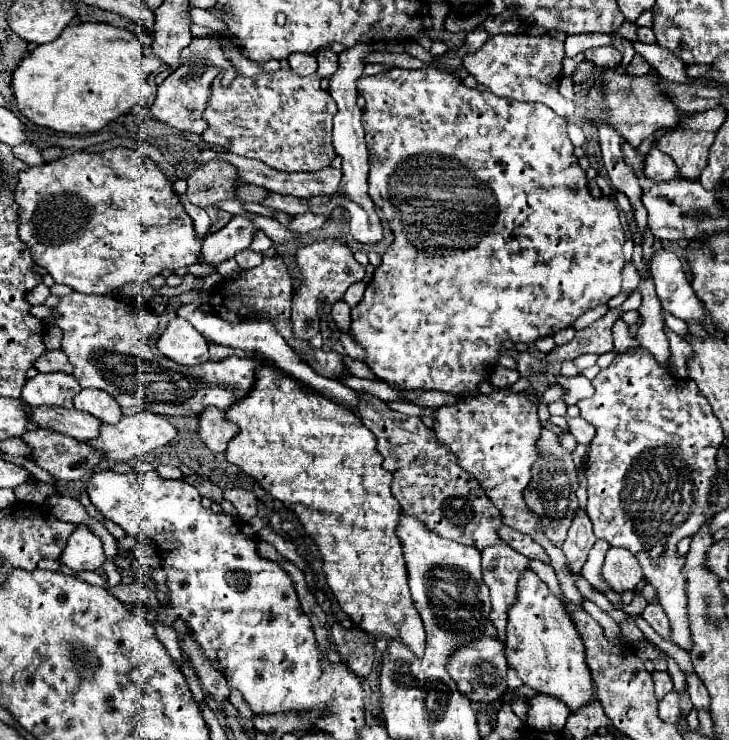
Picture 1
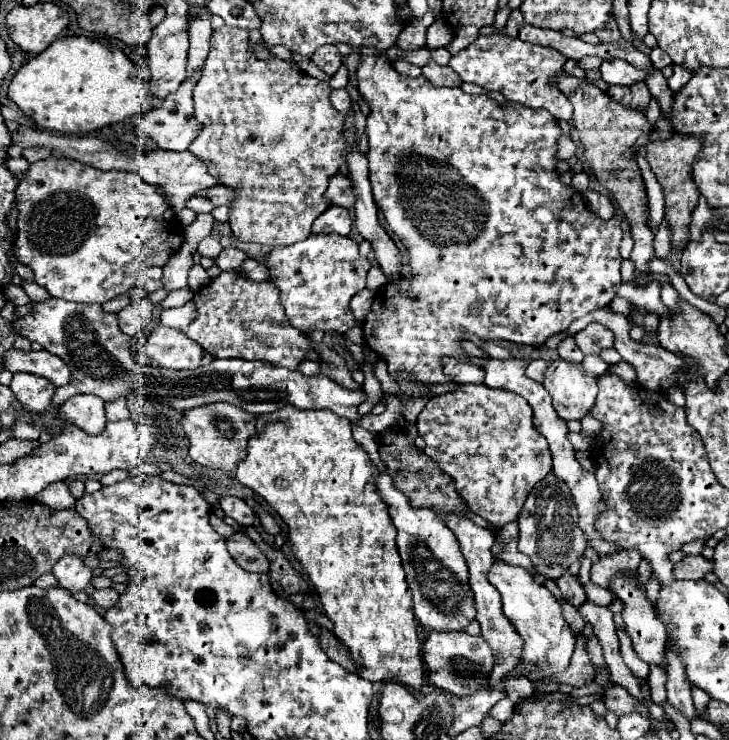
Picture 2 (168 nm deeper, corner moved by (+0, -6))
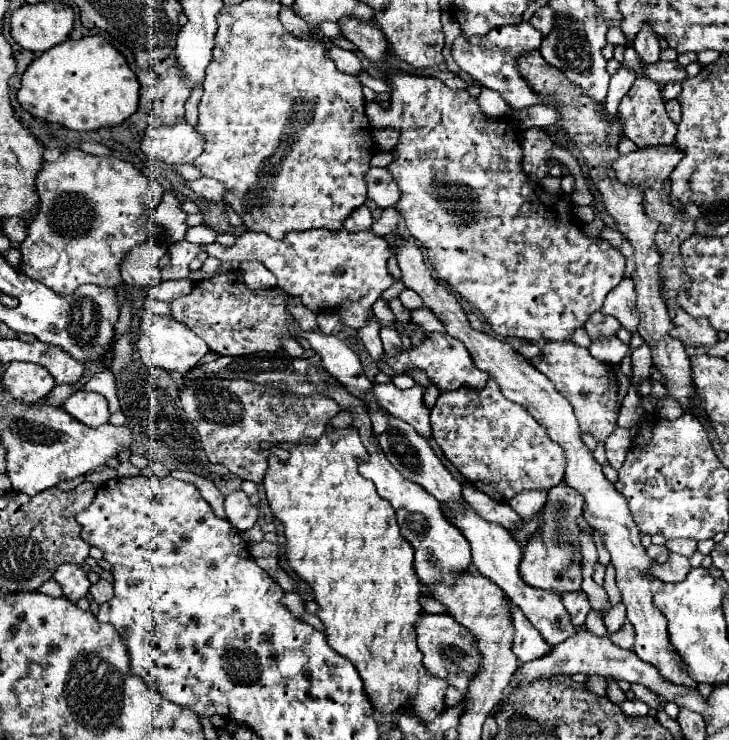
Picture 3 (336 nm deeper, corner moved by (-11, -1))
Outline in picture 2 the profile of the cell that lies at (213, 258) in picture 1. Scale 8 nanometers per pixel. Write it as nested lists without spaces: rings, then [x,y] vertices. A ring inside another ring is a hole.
[[[223,25],[221,29],[215,29],[211,35],[211,49],[209,49],[209,57],[203,65],[203,75],[195,85],[193,97],[195,97],[195,117],[201,119],[203,129],[197,135],[197,139],[191,143],[189,151],[193,155],[197,155],[201,161],[207,163],[207,169],[211,175],[215,175],[219,179],[221,185],[231,187],[235,191],[235,199],[229,211],[229,225],[233,229],[233,235],[239,241],[253,241],[253,243],[263,243],[269,247],[275,245],[293,245],[297,241],[303,241],[305,237],[311,235],[311,225],[313,221],[331,207],[329,199],[325,199],[325,191],[329,185],[329,179],[333,175],[339,173],[341,165],[345,165],[345,139],[341,139],[341,131],[345,131],[345,115],[341,115],[329,101],[331,95],[331,87],[325,81],[319,81],[307,73],[303,73],[301,69],[297,69],[297,65],[293,61],[281,61],[279,57],[267,57],[267,59],[257,59],[257,55],[253,53],[253,47],[249,45],[249,29],[239,29],[239,27],[227,27]]]

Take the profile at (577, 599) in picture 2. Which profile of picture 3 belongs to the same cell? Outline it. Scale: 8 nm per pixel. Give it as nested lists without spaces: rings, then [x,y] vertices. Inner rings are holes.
[[[576,590],[576,592],[564,592],[562,594],[562,602],[566,606],[566,610],[572,616],[572,624],[574,626],[582,626],[588,612],[590,612],[590,604],[588,604],[588,596],[584,590]]]

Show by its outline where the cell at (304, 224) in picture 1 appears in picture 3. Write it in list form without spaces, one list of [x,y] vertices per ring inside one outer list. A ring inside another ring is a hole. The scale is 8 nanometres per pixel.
[[[360,206],[356,208],[342,224],[346,230],[352,230],[352,232],[358,232],[358,230],[368,230],[372,226],[372,214],[366,206]]]

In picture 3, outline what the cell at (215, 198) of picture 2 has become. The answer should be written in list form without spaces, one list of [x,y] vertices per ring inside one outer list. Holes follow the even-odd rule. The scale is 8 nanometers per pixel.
[[[198,178],[196,182],[186,182],[186,186],[196,192],[196,196],[200,198],[206,198],[210,202],[222,202],[224,194],[226,194],[226,186],[222,182],[216,182],[214,178]]]

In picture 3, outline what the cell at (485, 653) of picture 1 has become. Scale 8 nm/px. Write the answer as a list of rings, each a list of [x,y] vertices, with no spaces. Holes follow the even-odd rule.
[[[424,614],[416,624],[416,634],[418,648],[424,654],[424,666],[430,670],[430,674],[446,680],[450,686],[464,694],[482,664],[482,654],[476,646],[474,634],[470,634],[470,630],[466,630],[462,624],[454,622],[454,618],[448,614]]]

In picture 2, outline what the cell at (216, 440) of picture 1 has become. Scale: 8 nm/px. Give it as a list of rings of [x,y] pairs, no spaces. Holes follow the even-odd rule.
[[[211,403],[209,407],[195,407],[193,411],[185,411],[181,419],[181,427],[189,437],[189,455],[193,461],[205,467],[235,471],[237,463],[245,455],[247,441],[257,435],[257,415],[249,415],[241,411],[241,407],[233,407],[231,403]]]

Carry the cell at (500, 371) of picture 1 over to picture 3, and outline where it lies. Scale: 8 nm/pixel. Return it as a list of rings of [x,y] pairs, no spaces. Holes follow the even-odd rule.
[[[396,238],[396,248],[394,250],[396,250],[396,258],[398,258],[398,264],[400,264],[400,270],[402,270],[404,286],[414,290],[418,296],[422,296],[424,304],[430,306],[430,310],[440,316],[440,320],[446,326],[446,332],[452,338],[460,340],[468,348],[468,352],[472,354],[472,360],[476,362],[476,366],[480,370],[488,372],[498,382],[502,394],[508,400],[524,406],[536,418],[536,422],[540,422],[546,428],[548,436],[564,448],[564,452],[566,452],[564,482],[584,496],[586,504],[584,504],[584,514],[582,516],[596,532],[600,532],[604,548],[612,556],[612,566],[616,570],[616,584],[618,584],[618,588],[622,592],[622,602],[624,602],[624,606],[628,610],[628,620],[636,628],[634,652],[644,662],[650,662],[652,666],[656,666],[664,678],[668,678],[668,680],[672,680],[676,684],[696,686],[696,682],[688,676],[684,660],[680,658],[680,654],[676,654],[676,650],[670,644],[668,622],[666,622],[664,614],[652,604],[654,594],[664,590],[666,584],[650,574],[654,558],[650,558],[646,554],[646,548],[640,542],[640,530],[638,530],[636,522],[632,520],[632,512],[628,508],[626,498],[614,488],[612,482],[608,482],[608,478],[602,474],[602,466],[596,464],[592,452],[582,442],[580,426],[576,422],[572,406],[568,406],[566,398],[556,392],[552,382],[548,382],[548,378],[544,378],[544,374],[540,374],[540,370],[536,370],[530,364],[530,360],[526,360],[522,354],[518,354],[510,344],[470,328],[468,318],[466,318],[464,310],[460,308],[458,300],[454,298],[454,294],[450,294],[446,288],[438,288],[438,282],[432,278],[428,266],[424,264],[424,256],[422,256],[420,246],[416,246],[414,242]]]

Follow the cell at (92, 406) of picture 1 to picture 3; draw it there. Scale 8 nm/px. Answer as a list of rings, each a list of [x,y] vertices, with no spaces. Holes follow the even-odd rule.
[[[76,392],[72,398],[68,398],[64,410],[78,422],[92,428],[106,424],[110,418],[108,400],[102,394],[94,394],[94,392]]]

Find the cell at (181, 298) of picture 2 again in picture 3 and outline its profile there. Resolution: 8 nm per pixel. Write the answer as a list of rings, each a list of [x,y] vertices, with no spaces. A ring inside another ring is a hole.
[[[168,280],[168,282],[160,282],[158,286],[152,286],[150,288],[150,294],[156,298],[156,300],[162,300],[162,302],[172,302],[176,298],[182,298],[182,296],[188,296],[192,292],[194,284],[192,280]]]

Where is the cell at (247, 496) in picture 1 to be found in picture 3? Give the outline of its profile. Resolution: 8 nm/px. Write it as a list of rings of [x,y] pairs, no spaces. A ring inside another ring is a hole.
[[[236,490],[230,496],[226,496],[224,506],[230,524],[238,530],[250,530],[258,522],[258,508],[250,504],[248,496],[242,490]]]

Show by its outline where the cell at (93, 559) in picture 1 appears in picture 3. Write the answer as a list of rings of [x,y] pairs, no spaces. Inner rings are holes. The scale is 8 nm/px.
[[[60,564],[54,572],[54,580],[62,584],[64,596],[68,596],[72,602],[76,602],[82,596],[88,596],[90,590],[90,580],[88,580],[88,572],[78,566],[78,564]]]

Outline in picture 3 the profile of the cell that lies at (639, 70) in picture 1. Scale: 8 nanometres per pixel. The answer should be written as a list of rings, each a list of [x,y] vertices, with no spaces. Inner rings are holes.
[[[636,78],[632,88],[620,102],[620,120],[624,122],[624,134],[638,146],[656,146],[656,144],[672,144],[676,136],[676,124],[668,118],[664,110],[664,98],[660,94],[660,84],[648,78]]]

